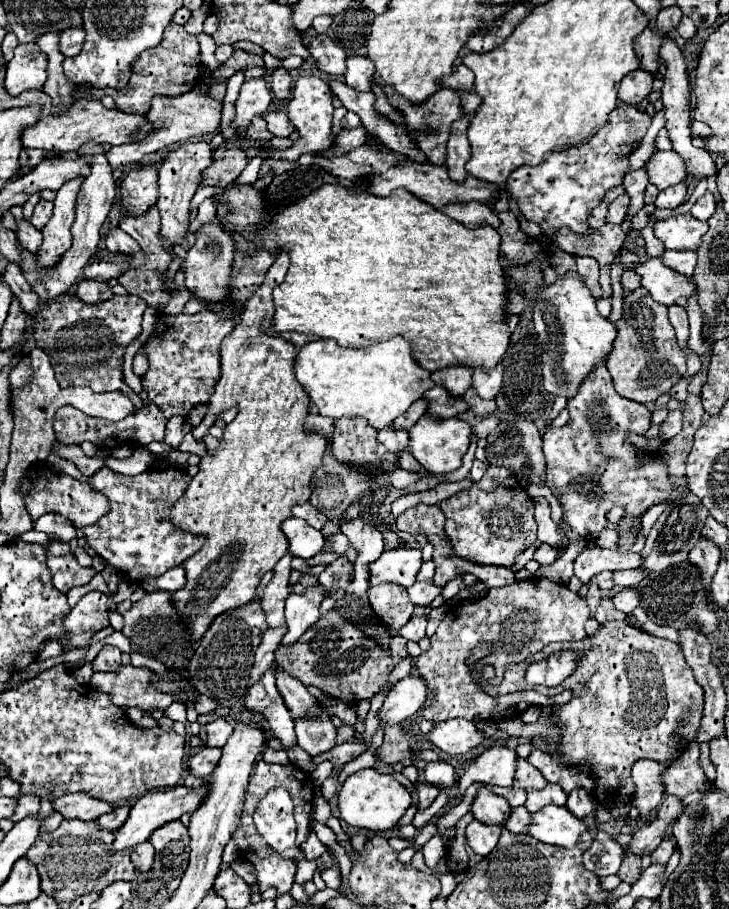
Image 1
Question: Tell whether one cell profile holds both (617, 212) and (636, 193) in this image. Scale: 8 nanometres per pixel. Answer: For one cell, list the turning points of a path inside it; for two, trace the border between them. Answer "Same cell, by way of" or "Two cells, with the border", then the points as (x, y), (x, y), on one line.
Two cells, with the border (621, 225), (625, 221), (625, 218), (627, 217), (628, 209), (630, 206), (630, 199), (628, 197), (628, 194), (626, 193)

